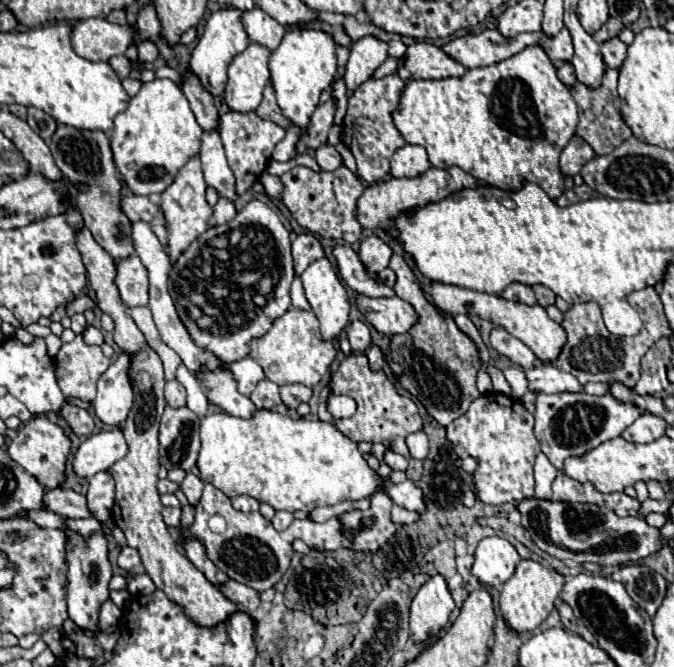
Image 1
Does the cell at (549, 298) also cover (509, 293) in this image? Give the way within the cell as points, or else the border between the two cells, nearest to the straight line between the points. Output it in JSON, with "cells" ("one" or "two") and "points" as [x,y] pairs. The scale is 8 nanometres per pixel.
{"cells":"two","points":[[532,286],[535,297],[537,298],[537,304]]}

